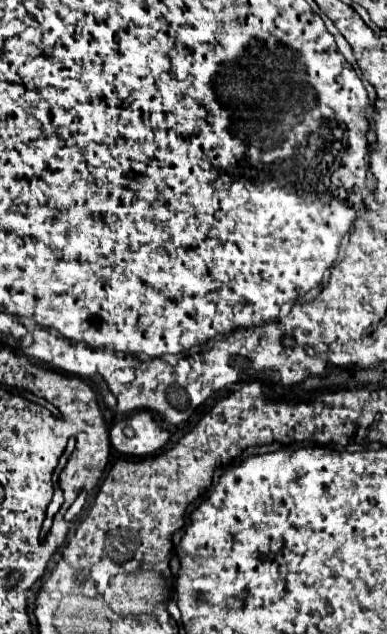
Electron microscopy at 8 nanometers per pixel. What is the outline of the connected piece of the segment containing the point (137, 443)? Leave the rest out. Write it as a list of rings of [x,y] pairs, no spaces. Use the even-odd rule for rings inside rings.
[[[147,411],[115,423],[109,432],[112,448],[129,457],[149,457],[163,449],[169,441],[169,431],[161,429]],[[125,427],[131,427],[135,435],[127,437],[123,433]]]

